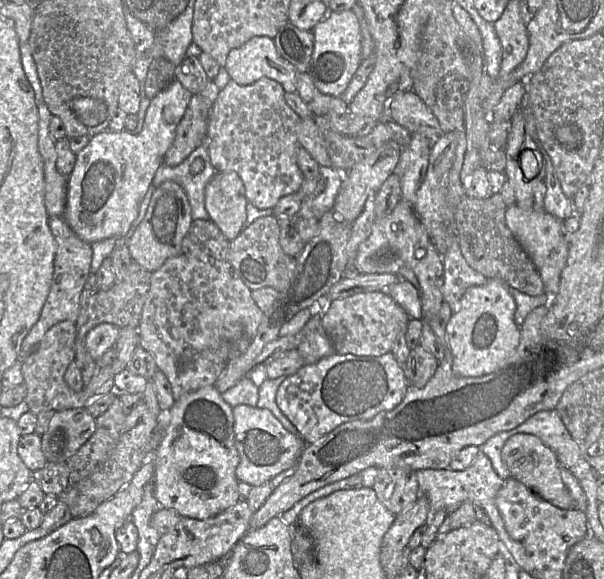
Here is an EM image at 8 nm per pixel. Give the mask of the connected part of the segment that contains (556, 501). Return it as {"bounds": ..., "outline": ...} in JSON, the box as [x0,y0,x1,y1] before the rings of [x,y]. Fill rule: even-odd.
{"bounds":[501,433,574,509],"outline":[[[520,433],[510,437],[501,450],[501,459],[510,475],[522,482],[542,499],[561,509],[574,508],[574,500],[561,478],[557,455],[535,435]]]}

